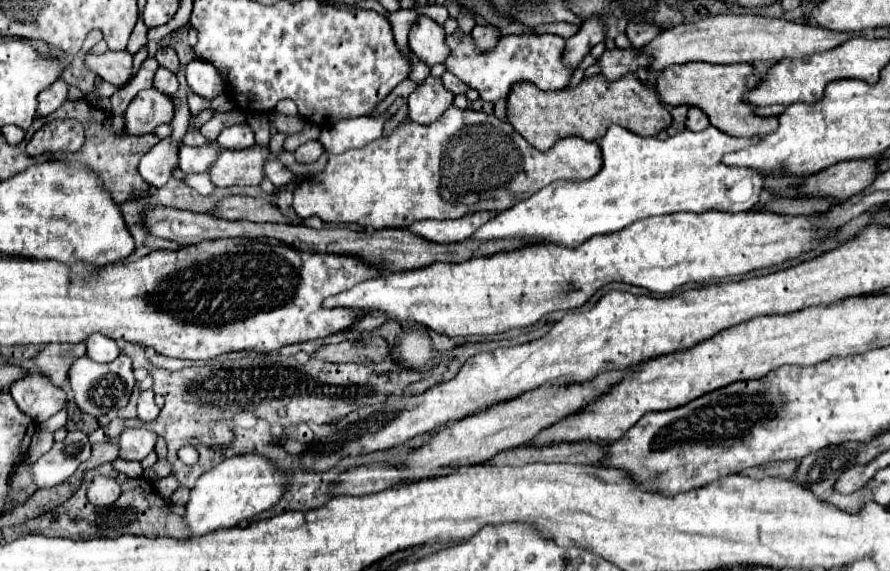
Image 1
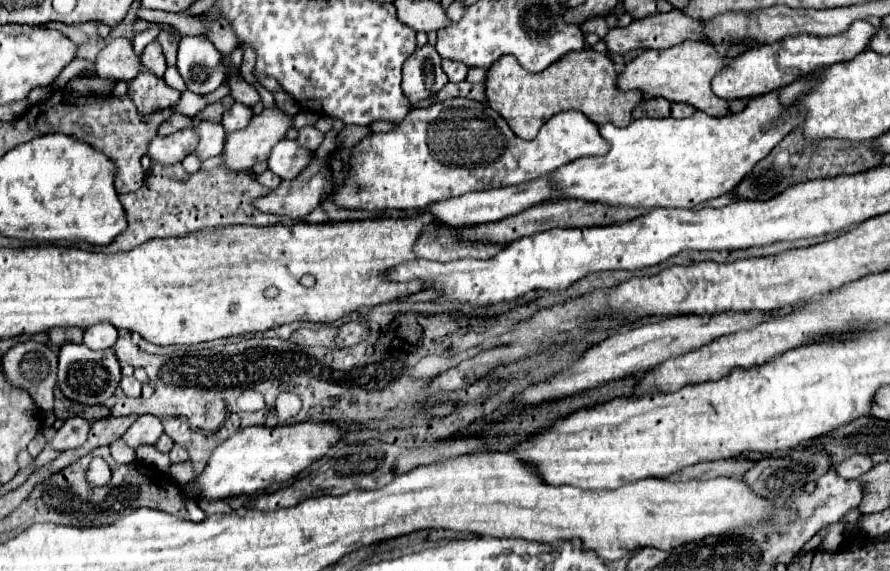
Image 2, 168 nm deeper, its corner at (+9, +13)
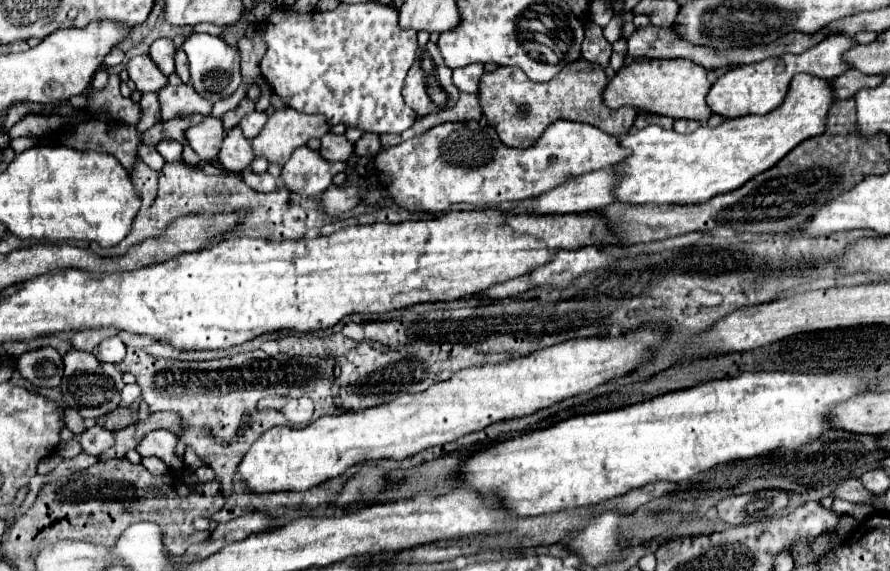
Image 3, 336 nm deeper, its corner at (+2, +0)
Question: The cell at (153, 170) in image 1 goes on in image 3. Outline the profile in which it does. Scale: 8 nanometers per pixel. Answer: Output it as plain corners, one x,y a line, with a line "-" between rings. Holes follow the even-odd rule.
204,117
202,123
188,129
186,137
188,137
188,145
198,153
202,161
216,161
224,139
222,119

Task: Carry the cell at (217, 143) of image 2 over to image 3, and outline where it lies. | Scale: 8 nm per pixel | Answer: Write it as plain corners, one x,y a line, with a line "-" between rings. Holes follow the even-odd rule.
234,127
228,131
228,135
222,141
222,149
218,155
218,163
228,169
230,173
240,173
246,169
252,161
252,149
250,141
240,133
240,127

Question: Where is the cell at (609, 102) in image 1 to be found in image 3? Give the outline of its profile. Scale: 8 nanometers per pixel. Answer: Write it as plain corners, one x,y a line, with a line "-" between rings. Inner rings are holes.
578,59
572,61
566,69
562,69
558,77
554,77
548,83
530,81
522,69
498,67
496,71
484,73
480,77
478,97
484,117
498,131
500,139
506,141
508,147
528,147
534,145
538,137
544,133
544,129
558,119
590,123
602,129
604,133
616,137
628,133
636,121
638,111
634,107
620,107
620,109
606,107
602,99
606,85
608,77
604,67

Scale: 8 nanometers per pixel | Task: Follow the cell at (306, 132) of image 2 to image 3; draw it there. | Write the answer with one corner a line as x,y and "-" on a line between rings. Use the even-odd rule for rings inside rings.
326,133
322,139
320,139
320,155
326,159
326,161
346,161
352,151
354,151
354,145
346,141
344,135
334,135
334,133

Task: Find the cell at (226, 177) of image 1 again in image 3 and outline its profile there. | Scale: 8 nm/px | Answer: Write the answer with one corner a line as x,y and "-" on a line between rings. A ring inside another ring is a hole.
294,109
274,111
260,135
252,139
254,157
264,157
268,163
284,165
294,149
306,145
312,137
322,137
330,127
324,117
296,113

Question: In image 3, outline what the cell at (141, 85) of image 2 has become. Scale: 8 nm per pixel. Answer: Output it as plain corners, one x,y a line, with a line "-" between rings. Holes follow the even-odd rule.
166,85
158,91
158,101
160,101
160,115
162,121
170,121
174,117
184,117
192,113
208,115
212,109
210,101
204,101
192,85

